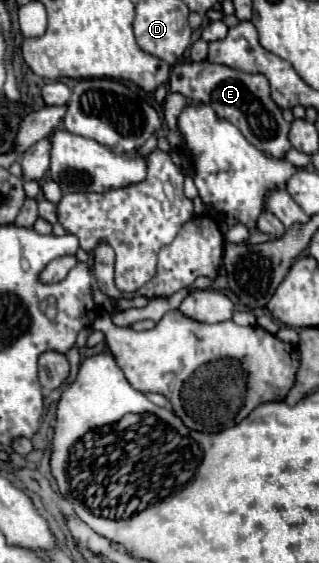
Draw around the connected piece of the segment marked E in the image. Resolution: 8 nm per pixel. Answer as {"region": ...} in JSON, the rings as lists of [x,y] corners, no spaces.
{"region":[[[204,62],[176,64],[170,74],[170,92],[178,92],[194,104],[208,104],[218,118],[238,126],[250,144],[270,156],[282,158],[290,150],[288,130],[290,124],[282,118],[282,110],[270,98],[270,84],[262,74],[244,74],[228,66]]]}

